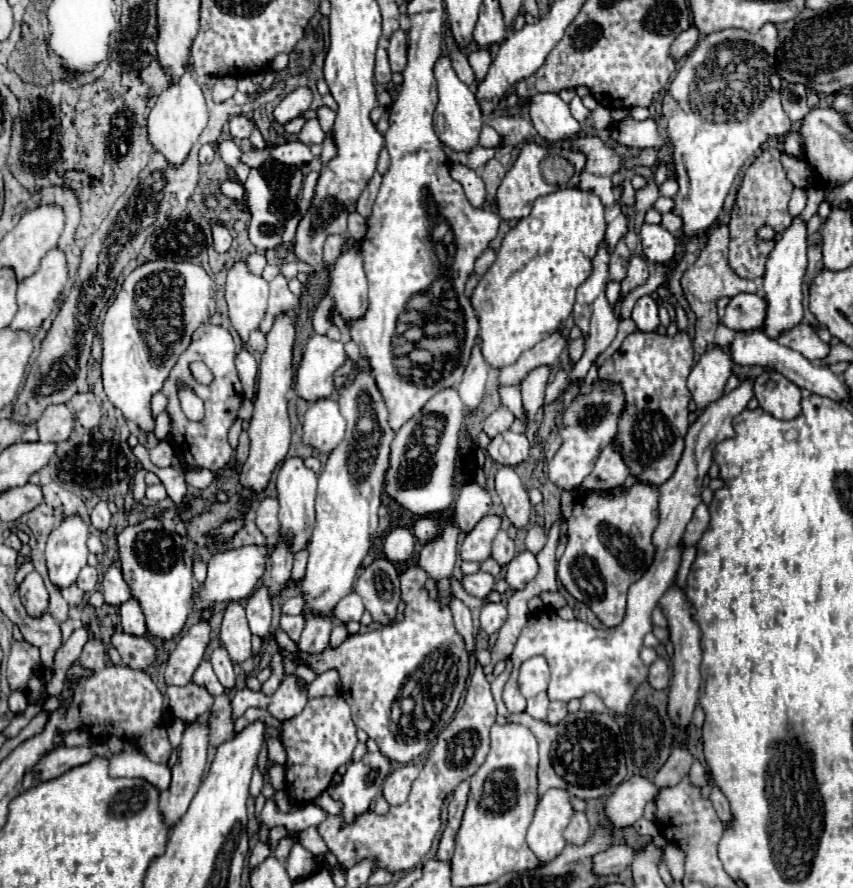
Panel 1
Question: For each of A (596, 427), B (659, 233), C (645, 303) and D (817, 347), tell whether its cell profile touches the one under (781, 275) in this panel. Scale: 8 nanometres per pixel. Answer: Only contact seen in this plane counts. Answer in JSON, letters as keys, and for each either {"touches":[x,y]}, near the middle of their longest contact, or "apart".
{"A":"apart","B":"apart","C":"apart","D":{"touches":[789,330]}}

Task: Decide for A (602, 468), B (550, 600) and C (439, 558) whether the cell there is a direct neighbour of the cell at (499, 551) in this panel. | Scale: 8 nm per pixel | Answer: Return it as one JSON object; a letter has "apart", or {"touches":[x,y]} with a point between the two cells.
{"A":"apart","B":"apart","C":"apart"}

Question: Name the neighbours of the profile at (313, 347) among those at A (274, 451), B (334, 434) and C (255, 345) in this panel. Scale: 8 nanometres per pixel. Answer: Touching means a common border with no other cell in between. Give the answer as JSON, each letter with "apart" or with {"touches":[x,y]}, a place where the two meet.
{"A":{"touches":[293,380]},"B":{"touches":[321,398]},"C":"apart"}

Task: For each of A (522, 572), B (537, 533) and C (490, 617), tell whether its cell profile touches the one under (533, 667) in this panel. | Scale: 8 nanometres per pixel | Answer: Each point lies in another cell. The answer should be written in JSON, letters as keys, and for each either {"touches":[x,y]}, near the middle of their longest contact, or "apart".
{"A":"apart","B":"apart","C":"apart"}

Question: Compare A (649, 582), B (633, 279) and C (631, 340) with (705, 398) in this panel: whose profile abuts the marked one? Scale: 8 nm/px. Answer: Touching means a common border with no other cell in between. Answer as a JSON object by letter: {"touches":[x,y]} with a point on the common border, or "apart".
{"A":{"touches":[710,403]},"B":"apart","C":{"touches":[687,378]}}

